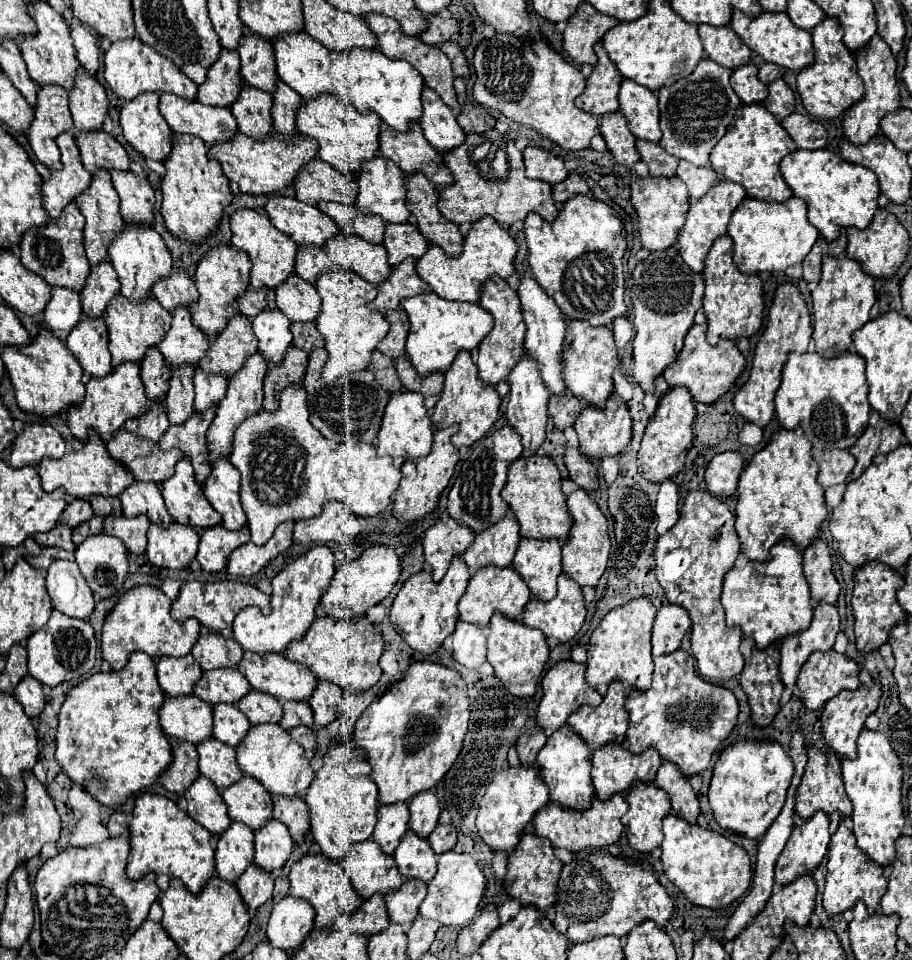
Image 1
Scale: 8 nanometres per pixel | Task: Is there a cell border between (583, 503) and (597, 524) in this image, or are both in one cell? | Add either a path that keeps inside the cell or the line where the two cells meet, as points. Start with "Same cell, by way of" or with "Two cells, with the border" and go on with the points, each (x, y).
Same cell, by way of (591, 514)

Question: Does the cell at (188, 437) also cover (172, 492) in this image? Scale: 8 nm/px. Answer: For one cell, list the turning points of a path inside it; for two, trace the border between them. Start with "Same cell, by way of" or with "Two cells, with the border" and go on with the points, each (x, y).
Two cells, with the border (184, 456), (189, 457), (189, 459), (191, 460), (191, 465), (193, 466), (196, 480), (200, 484), (202, 484)

